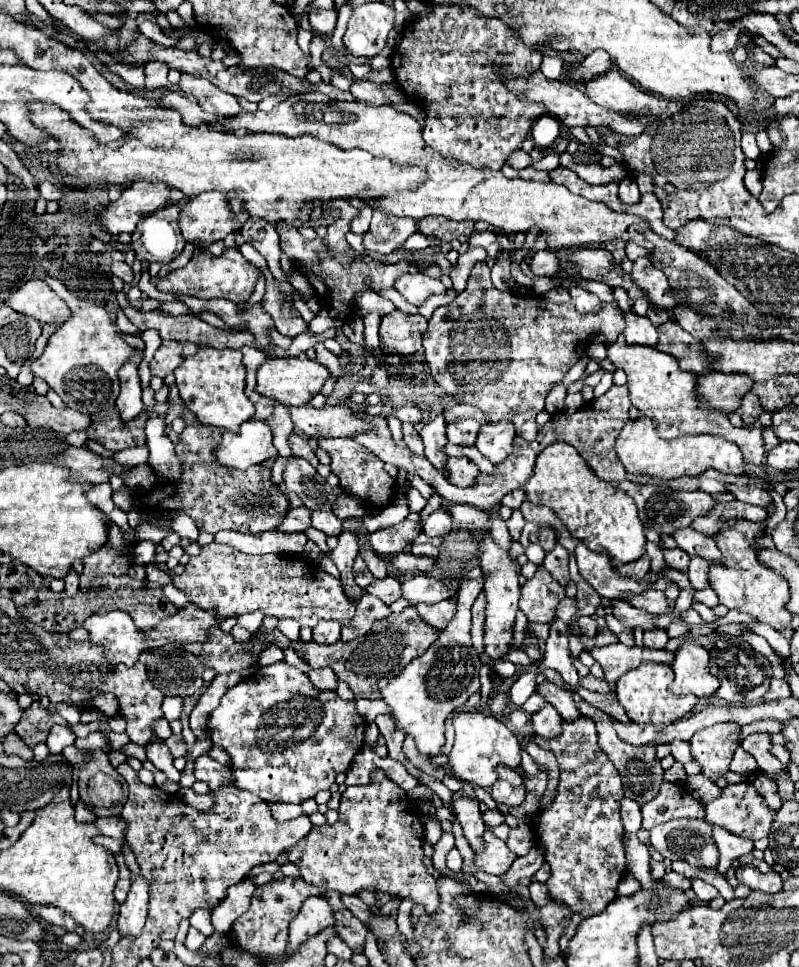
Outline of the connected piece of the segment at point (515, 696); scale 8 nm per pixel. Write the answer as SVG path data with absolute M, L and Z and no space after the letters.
M535 670L533 672L525 672L525 674L521 674L515 680L515 684L509 690L509 700L515 706L521 706L535 692L535 688L537 688L537 674L539 672L535 672Z

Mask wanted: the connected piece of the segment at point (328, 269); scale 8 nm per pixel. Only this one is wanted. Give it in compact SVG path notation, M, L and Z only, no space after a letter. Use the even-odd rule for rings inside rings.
M337 218L333 224L327 226L327 236L315 238L315 240L305 240L299 234L299 230L289 222L277 222L275 228L281 236L281 250L289 256L293 266L309 280L319 302L323 300L329 308L337 310L343 318L349 318L349 310L353 308L353 300L357 294L365 290L373 290L373 292L387 290L393 286L397 278L407 274L411 266L415 266L417 270L423 270L425 266L433 264L431 258L421 262L401 260L397 264L383 264L383 262L371 260L369 256L359 256L345 240L345 234L351 230L351 220L345 220L345 218ZM367 280L371 280L371 284L367 284Z

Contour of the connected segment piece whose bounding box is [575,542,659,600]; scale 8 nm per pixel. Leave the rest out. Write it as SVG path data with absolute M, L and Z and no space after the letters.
M577 542L575 548L577 554L577 566L579 574L603 596L603 598L623 598L625 592L631 594L641 594L647 590L647 582L655 580L659 574L649 572L641 582L631 580L631 578L621 578L613 566L607 554L597 554L591 552L583 542Z

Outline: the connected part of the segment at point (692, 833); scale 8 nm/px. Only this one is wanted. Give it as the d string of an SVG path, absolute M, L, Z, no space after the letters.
M673 820L649 830L649 844L667 860L685 860L691 866L717 866L717 846L711 838L711 824L705 820Z

